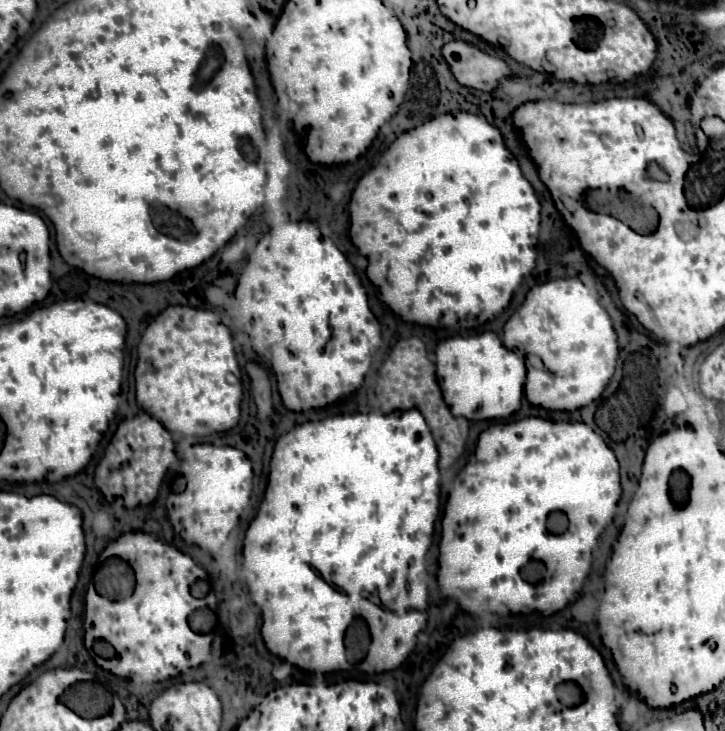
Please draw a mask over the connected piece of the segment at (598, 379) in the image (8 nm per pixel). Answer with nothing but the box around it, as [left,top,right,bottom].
[502,278,620,412]

